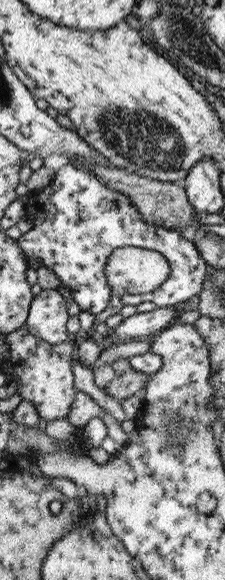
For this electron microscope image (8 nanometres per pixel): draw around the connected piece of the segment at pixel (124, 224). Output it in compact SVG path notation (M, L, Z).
M65 163L54 173L51 183L43 190L30 192L25 195L25 219L29 227L22 231L16 239L22 253L34 257L41 266L50 269L57 276L60 284L70 290L73 301L79 306L80 311L97 315L107 307L110 298L110 287L105 277L105 262L114 249L123 246L149 248L163 255L169 266L167 279L149 293L141 295L124 295L123 305L139 305L143 301L151 301L157 307L175 305L187 301L189 297L198 295L201 291L205 277L209 275L209 267L203 261L200 253L191 240L184 239L177 230L161 228L142 221L131 200L121 192L107 188L95 172L91 172L83 164Z

